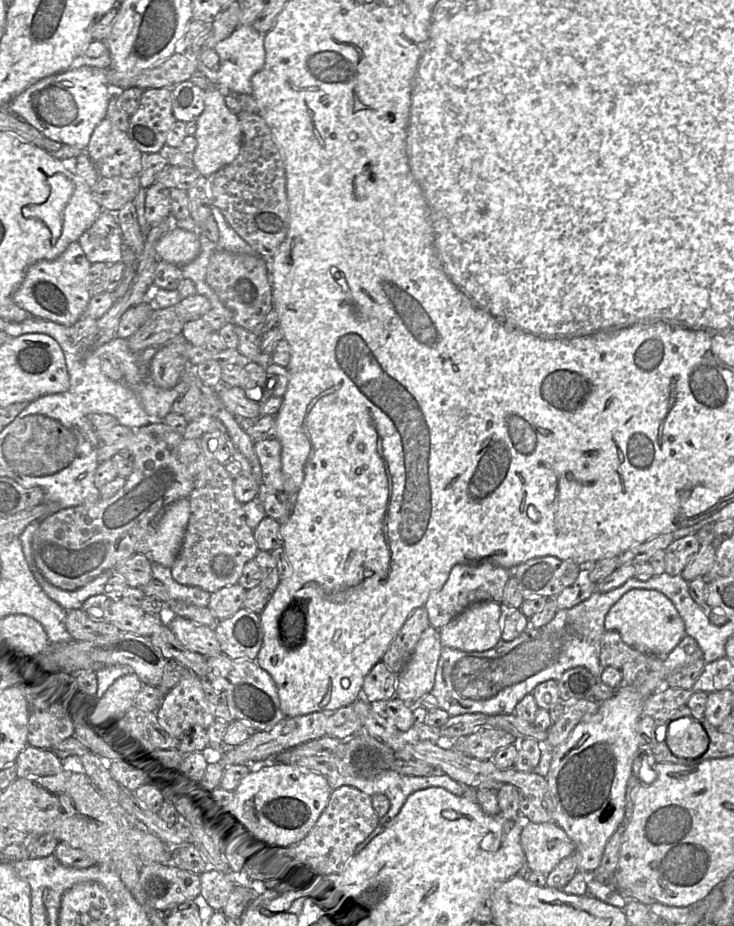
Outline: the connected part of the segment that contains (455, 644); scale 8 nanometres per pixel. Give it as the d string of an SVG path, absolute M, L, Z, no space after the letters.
M483 601L467 607L439 631L441 645L462 651L486 651L502 640L503 606Z

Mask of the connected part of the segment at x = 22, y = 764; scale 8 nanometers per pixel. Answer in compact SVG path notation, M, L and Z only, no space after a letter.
M29 744L16 759L17 777L55 775L63 770L64 763L52 749L42 749Z

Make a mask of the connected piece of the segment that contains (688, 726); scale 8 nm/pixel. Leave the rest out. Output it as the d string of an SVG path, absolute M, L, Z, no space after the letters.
M684 716L669 723L666 742L676 757L696 759L707 750L709 737L698 720Z

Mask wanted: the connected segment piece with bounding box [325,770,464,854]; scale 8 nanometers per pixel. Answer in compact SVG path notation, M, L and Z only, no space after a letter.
M386 770L375 777L372 778L361 778L361 777L352 777L344 776L338 773L331 773L325 776L332 790L341 787L341 786L350 786L354 787L361 792L369 795L370 797L375 794L384 794L390 801L390 808L387 814L379 818L379 822L375 830L362 842L360 843L354 851L354 854L359 853L373 838L382 833L394 820L397 816L407 798L414 792L422 790L428 787L440 787L443 788L456 796L463 796L464 790L462 784L458 783L452 779L447 774L443 775L430 775L430 776L412 776L412 775L402 775L394 770Z

